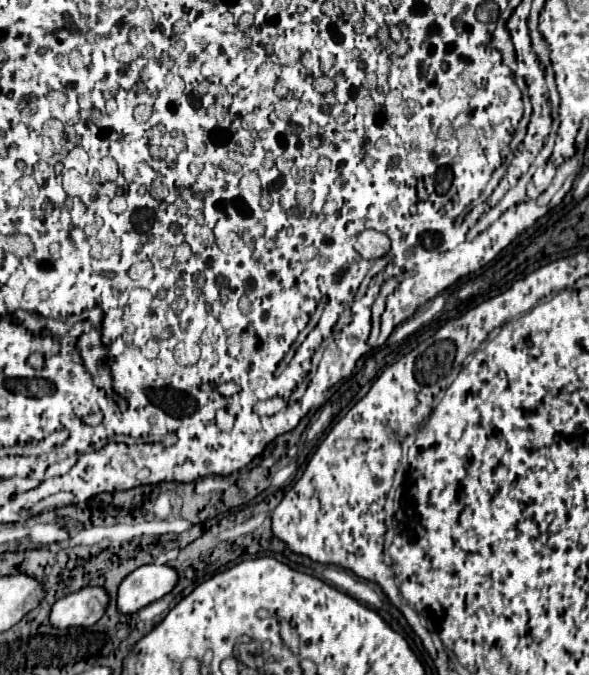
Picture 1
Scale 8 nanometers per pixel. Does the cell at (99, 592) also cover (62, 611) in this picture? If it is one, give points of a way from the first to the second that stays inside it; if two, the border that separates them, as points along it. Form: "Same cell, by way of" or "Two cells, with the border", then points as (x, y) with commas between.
Same cell, by way of (78, 602)

